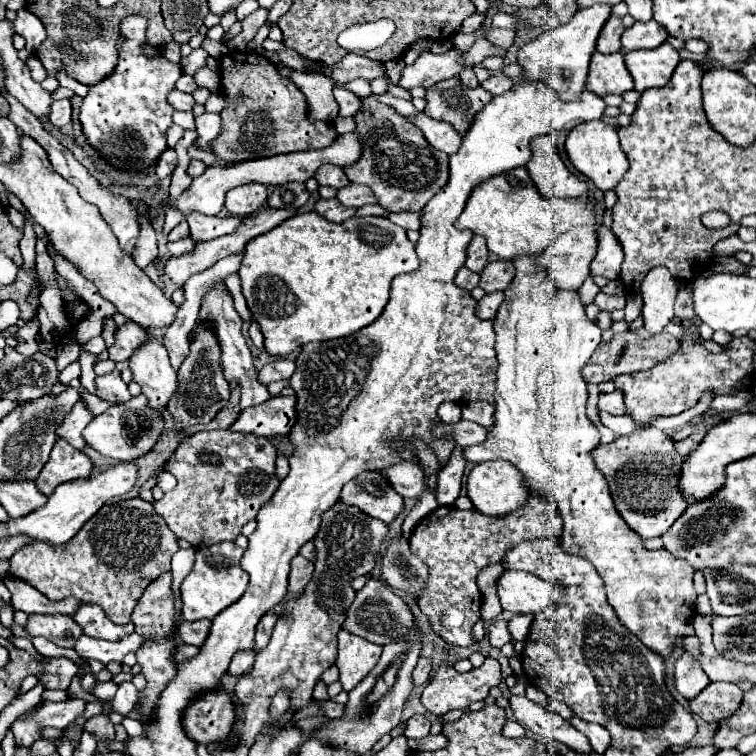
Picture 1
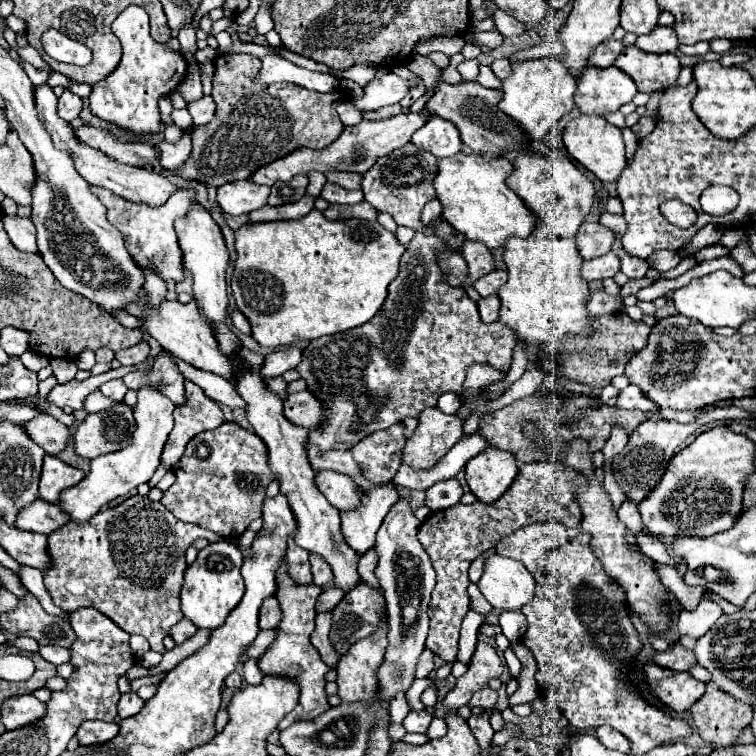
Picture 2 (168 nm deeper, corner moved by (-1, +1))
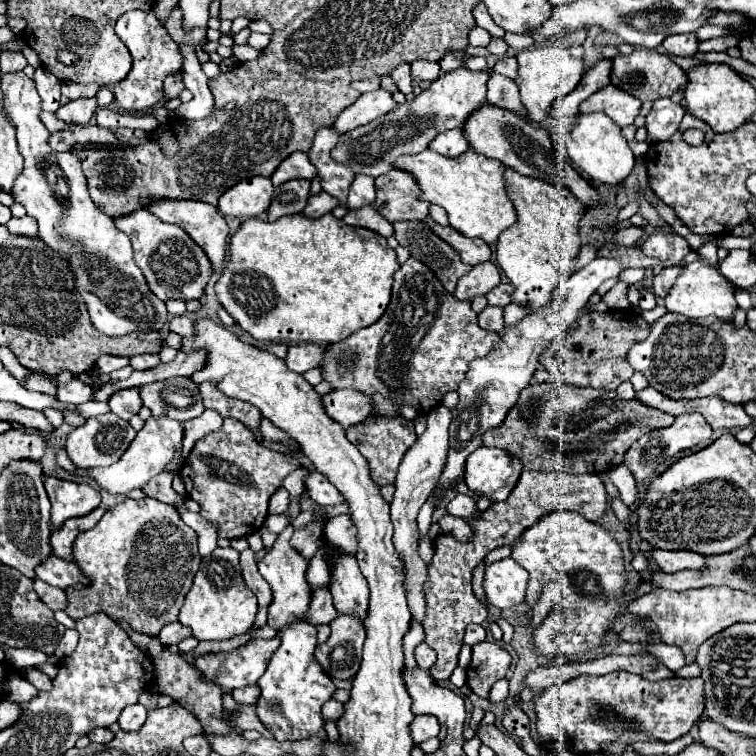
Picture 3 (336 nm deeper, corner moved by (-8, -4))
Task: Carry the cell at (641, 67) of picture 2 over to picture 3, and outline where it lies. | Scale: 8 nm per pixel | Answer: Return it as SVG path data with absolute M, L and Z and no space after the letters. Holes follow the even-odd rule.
M634 49L630 55L616 55L612 59L612 85L638 97L640 101L656 101L660 97L670 97L674 91L686 87L686 71L682 71L668 55L658 49Z

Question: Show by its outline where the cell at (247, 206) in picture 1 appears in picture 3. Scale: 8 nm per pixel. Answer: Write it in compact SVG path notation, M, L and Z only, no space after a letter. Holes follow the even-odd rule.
M252 177L242 181L242 185L230 187L220 201L218 209L222 215L234 215L234 217L258 217L270 207L272 199L272 183L268 177Z

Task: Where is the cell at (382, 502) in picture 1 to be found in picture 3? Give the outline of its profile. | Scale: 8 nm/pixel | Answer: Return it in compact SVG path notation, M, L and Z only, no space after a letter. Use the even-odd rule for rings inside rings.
M310 473L308 481L306 481L306 489L308 489L310 499L316 501L318 505L344 503L338 489L334 489L334 485L330 485L330 481L326 481L326 477L322 477L322 473Z

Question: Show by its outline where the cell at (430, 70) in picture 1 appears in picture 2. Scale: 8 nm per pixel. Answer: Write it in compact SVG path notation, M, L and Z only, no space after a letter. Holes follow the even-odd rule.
M389 72L381 78L373 78L367 86L363 86L363 96L359 98L353 98L353 106L365 114L365 112L375 112L383 106L389 106L389 104L395 104L399 102L409 86L417 84L415 80L401 80L397 74Z

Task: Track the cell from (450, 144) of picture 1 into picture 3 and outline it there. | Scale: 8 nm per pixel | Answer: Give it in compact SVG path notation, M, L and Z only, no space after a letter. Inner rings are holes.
M450 129L450 131L438 133L438 137L434 137L434 141L430 143L430 149L434 149L436 153L442 153L444 157L458 157L466 153L470 145L464 139L462 129Z

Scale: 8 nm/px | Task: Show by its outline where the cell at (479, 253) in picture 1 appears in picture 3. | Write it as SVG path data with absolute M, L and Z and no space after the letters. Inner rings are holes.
M484 261L482 265L474 265L472 271L458 281L454 295L458 299L474 299L476 295L486 295L498 283L500 283L498 267L492 261Z

